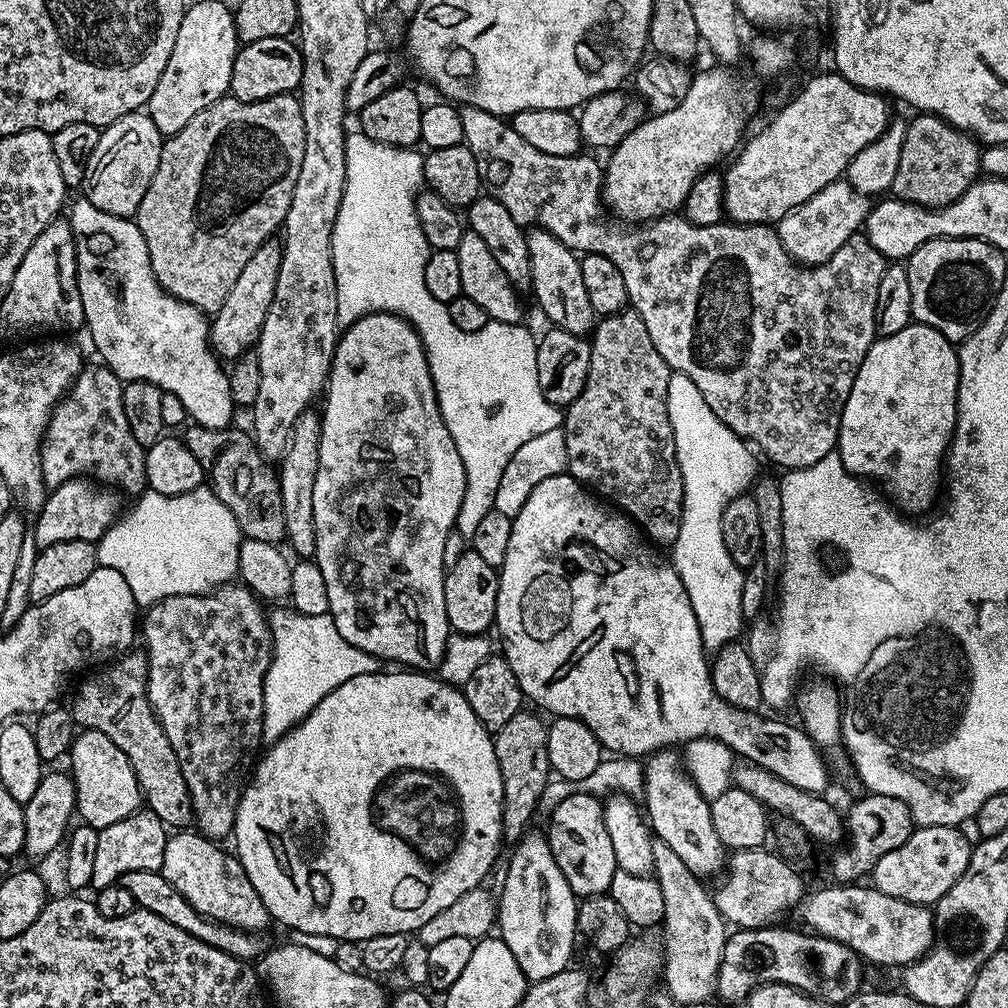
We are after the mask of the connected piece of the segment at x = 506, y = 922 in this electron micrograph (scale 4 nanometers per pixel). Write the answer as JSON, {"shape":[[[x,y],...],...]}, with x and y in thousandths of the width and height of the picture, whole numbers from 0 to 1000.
{"shape":[[[521,828],[507,844],[509,847],[503,852],[505,863],[502,865],[502,875],[494,881],[494,929],[502,935],[502,938],[506,938],[510,954],[514,954],[518,966],[525,974],[550,970],[550,966],[561,963],[564,959],[563,951],[567,948],[567,939],[570,938],[571,933],[573,934],[573,890],[567,886],[565,875],[562,875],[558,863],[550,855],[543,828],[528,828]]]}

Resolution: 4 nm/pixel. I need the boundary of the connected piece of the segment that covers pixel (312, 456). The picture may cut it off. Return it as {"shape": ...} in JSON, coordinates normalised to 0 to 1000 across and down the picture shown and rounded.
{"shape":[[[316,408],[301,409],[296,415],[296,419],[292,419],[284,446],[276,457],[280,513],[283,514],[282,536],[298,554],[310,554],[313,551],[312,474],[315,474],[315,450],[317,449],[317,432],[319,431],[318,416]]]}

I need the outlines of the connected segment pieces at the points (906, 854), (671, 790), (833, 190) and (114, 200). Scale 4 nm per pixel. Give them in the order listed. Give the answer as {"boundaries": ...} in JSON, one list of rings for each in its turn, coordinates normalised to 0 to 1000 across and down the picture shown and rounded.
{"boundaries":[[[[913,819],[883,847],[871,851],[864,863],[863,877],[883,891],[895,891],[895,895],[907,895],[918,899],[928,899],[931,894],[954,871],[958,859],[964,850],[965,838],[948,819]]],[[[671,744],[648,746],[638,755],[637,773],[637,802],[648,830],[661,835],[661,839],[665,839],[665,843],[677,851],[678,857],[689,869],[703,871],[709,865],[717,866],[720,861],[720,842],[712,831],[712,823],[708,823],[706,799],[683,769],[676,747]]],[[[834,177],[826,181],[826,183],[820,183],[818,187],[812,188],[812,192],[808,192],[808,196],[796,200],[796,204],[792,204],[784,212],[777,214],[769,223],[769,228],[774,234],[776,244],[791,262],[809,264],[819,260],[827,252],[831,252],[834,244],[844,234],[850,233],[856,227],[857,217],[861,214],[862,205],[862,195],[857,194],[851,188],[847,188],[847,185],[843,185],[840,178]]],[[[142,110],[126,111],[121,117],[107,124],[99,133],[97,145],[93,145],[93,153],[89,153],[89,165],[85,169],[85,196],[97,208],[105,208],[105,212],[134,215],[141,195],[149,185],[153,173],[157,169],[159,154],[163,148],[164,136],[160,135],[157,125]]]]}

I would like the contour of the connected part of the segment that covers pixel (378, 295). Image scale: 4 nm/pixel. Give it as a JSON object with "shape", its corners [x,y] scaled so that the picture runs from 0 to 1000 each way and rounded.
{"shape":[[[350,131],[350,135],[348,132],[341,140],[343,183],[329,229],[329,263],[335,284],[333,314],[338,323],[344,323],[372,310],[389,310],[408,321],[417,332],[437,413],[442,419],[442,427],[446,427],[446,435],[450,435],[462,470],[462,486],[456,508],[452,511],[451,525],[467,534],[483,508],[490,505],[503,513],[512,513],[526,487],[542,474],[561,467],[563,456],[561,431],[557,425],[558,409],[542,399],[542,391],[538,391],[538,383],[534,383],[534,337],[520,326],[519,320],[499,321],[485,317],[478,327],[454,327],[454,323],[446,319],[444,303],[435,300],[435,296],[430,296],[427,288],[423,288],[421,269],[427,247],[413,211],[413,195],[421,183],[421,155],[413,147],[383,145],[371,141],[362,131]]]}

